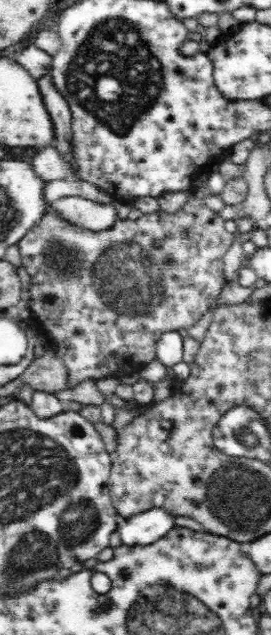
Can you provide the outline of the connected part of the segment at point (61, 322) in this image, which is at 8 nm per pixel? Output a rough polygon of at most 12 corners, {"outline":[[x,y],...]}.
{"outline":[[202,199],[18,241],[68,387],[137,373],[228,282]]}

